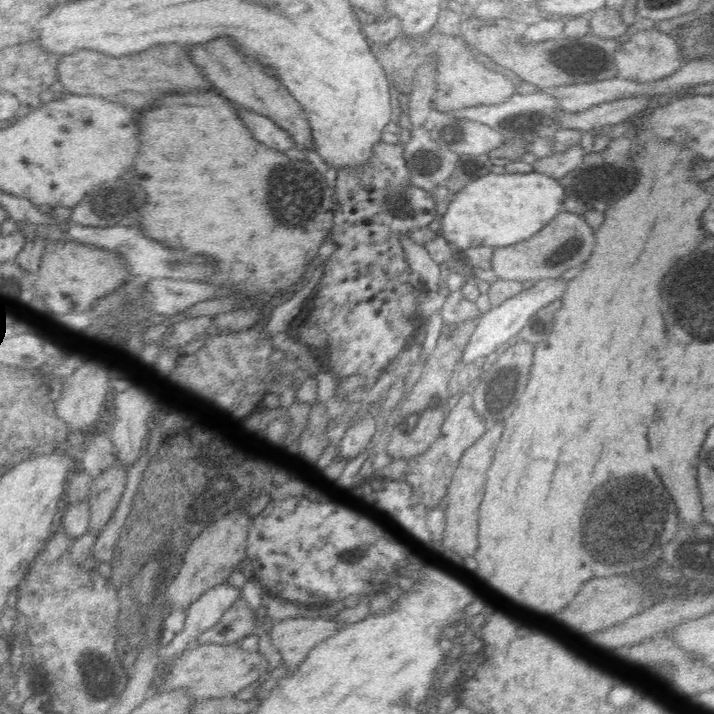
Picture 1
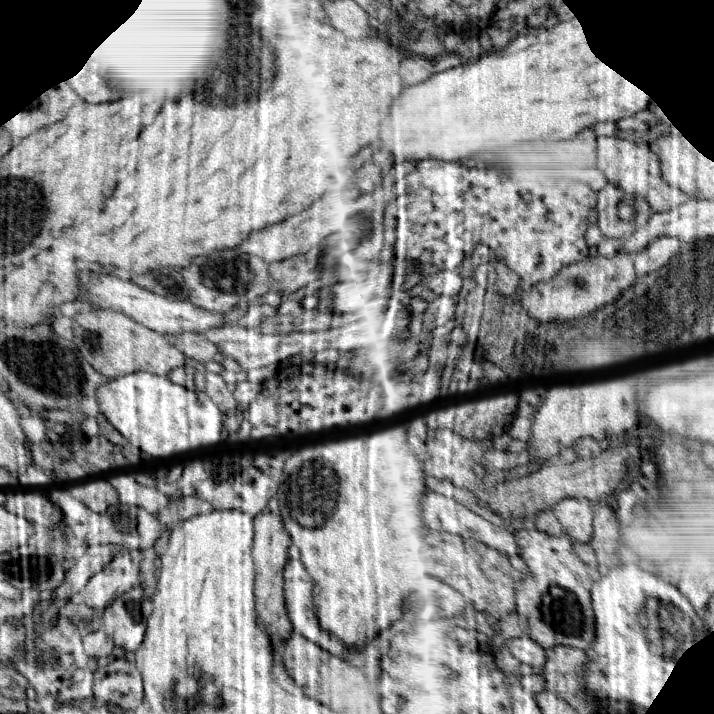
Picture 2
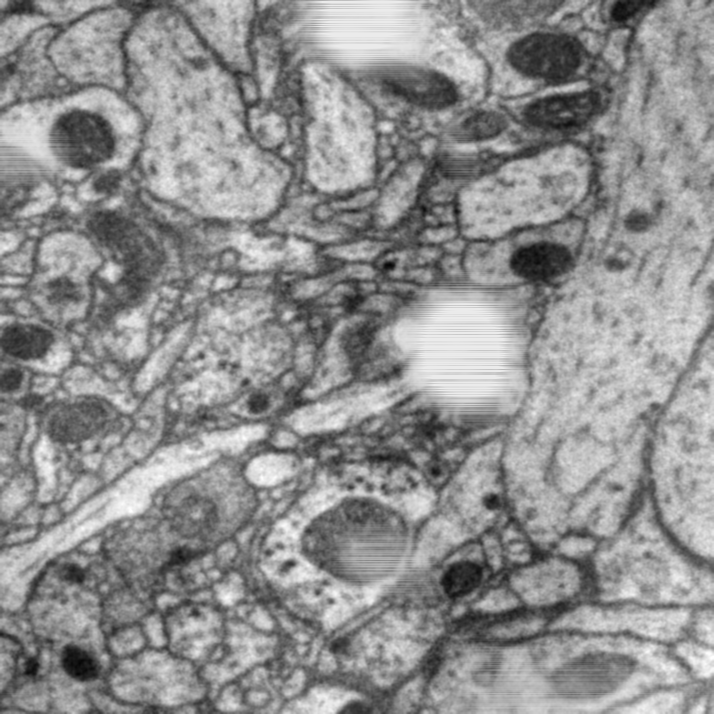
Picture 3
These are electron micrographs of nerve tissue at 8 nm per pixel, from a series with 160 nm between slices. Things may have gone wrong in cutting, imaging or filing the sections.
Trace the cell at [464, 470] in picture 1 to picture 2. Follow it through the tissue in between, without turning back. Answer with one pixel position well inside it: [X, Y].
[299, 233]

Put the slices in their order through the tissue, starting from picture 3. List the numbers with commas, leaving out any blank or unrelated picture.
3, 1, 2

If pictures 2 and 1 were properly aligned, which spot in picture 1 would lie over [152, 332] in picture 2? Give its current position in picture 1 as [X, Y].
[540, 277]

